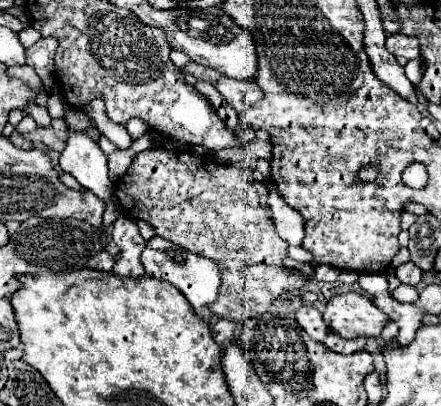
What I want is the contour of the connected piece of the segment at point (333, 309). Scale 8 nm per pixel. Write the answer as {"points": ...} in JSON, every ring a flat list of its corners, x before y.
{"points":[[355,291,333,295,325,307,323,319,333,333,345,339,367,335,377,337,389,321,389,317,367,295]]}

